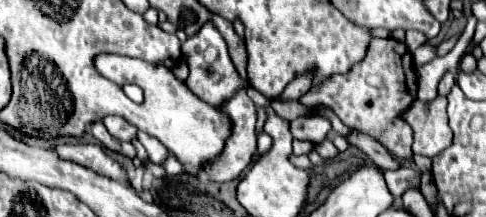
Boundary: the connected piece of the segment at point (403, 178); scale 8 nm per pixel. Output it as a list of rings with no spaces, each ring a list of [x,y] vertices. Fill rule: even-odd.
[[[401,166],[397,170],[387,170],[385,180],[387,180],[391,194],[399,200],[407,188],[411,186],[419,188],[419,170],[415,166]]]

